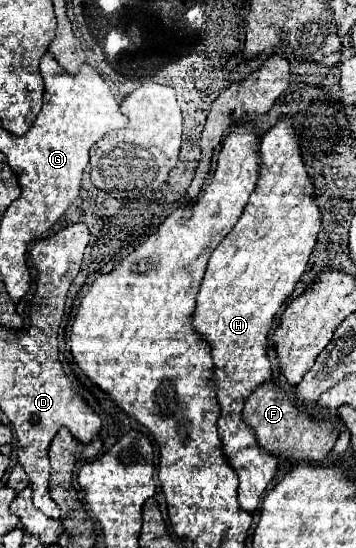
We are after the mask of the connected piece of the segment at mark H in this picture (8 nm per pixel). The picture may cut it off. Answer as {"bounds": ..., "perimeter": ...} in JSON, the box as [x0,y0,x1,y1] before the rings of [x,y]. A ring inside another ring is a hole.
{"bounds":[191,119,321,513],"perimeter":[[[285,119],[267,131],[267,135],[259,145],[259,157],[261,165],[257,185],[249,197],[249,203],[241,219],[213,251],[191,317],[191,327],[211,347],[211,359],[215,363],[213,385],[217,389],[217,401],[221,405],[221,417],[217,421],[219,439],[223,443],[223,455],[239,475],[239,505],[247,513],[255,513],[255,509],[259,507],[263,493],[277,471],[277,457],[263,453],[259,449],[255,435],[251,433],[251,429],[247,429],[247,425],[241,419],[241,409],[245,399],[255,391],[255,387],[271,379],[271,363],[267,359],[267,335],[273,325],[275,313],[281,309],[283,301],[293,293],[295,283],[305,273],[305,265],[309,261],[321,225],[321,211],[313,201],[313,183],[307,177],[305,165],[301,161],[297,135],[293,127],[287,127]]]}

